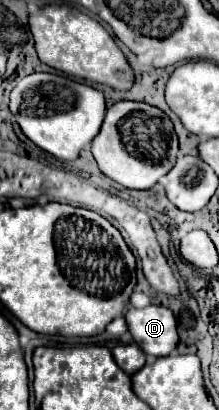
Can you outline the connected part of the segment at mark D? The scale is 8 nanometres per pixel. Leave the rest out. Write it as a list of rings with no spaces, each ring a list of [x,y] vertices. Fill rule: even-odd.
[[[149,305],[143,309],[131,307],[125,313],[129,331],[135,343],[153,357],[167,357],[179,345],[175,315],[167,307]]]

